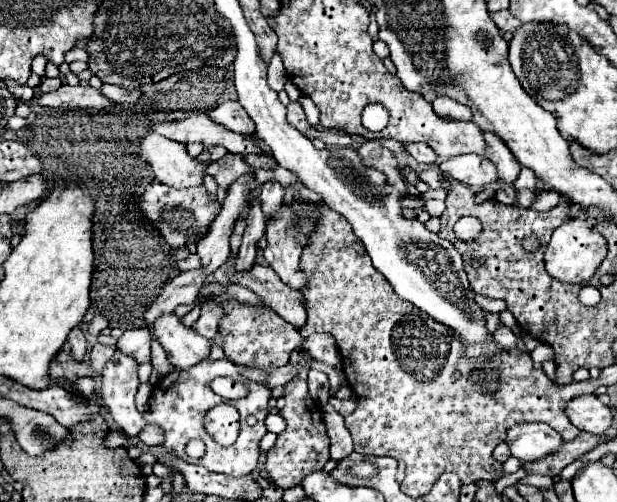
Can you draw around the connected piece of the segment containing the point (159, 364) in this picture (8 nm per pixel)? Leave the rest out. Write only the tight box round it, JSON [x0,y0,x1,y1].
[151,341,173,371]

